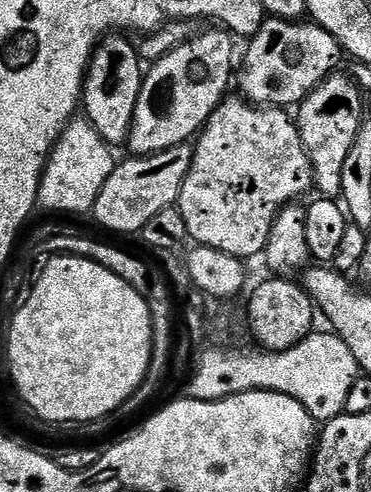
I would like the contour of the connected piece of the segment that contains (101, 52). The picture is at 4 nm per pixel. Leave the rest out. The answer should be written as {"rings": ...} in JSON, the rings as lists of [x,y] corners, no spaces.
{"rings":[[[107,35],[99,41],[94,56],[90,58],[90,66],[86,68],[86,80],[82,86],[81,104],[85,120],[111,147],[125,146],[129,142],[132,115],[136,115],[136,99],[140,99],[144,76],[144,64],[126,37],[129,36]]]}

